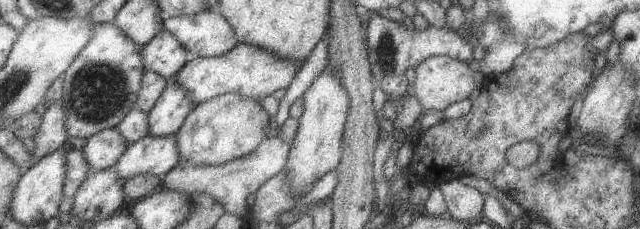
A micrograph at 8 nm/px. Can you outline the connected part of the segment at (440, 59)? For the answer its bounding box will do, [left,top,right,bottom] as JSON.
[412,55,476,111]

